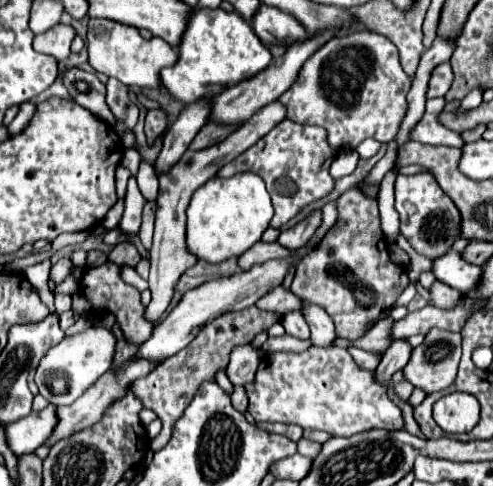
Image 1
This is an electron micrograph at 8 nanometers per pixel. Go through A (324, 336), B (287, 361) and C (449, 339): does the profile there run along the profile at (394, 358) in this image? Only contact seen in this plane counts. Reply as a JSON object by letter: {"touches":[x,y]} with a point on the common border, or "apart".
{"A":"apart","B":{"touches":[378,381]},"C":{"touches":[409,358]}}

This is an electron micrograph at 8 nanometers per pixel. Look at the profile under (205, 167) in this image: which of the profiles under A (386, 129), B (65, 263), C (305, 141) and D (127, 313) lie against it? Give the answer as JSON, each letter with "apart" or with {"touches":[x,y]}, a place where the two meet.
{"A":{"touches":[284,107]},"B":"apart","C":{"touches":[249,147]},"D":{"touches":[144,318]}}

